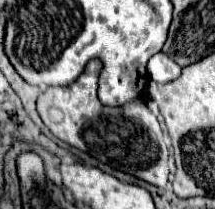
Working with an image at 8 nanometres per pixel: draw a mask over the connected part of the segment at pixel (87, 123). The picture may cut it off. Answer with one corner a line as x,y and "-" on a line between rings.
94,58
86,64
86,70
72,84
46,88
36,100
42,122
62,142
94,156
96,160
120,172
132,174
148,184
164,188
168,184
168,148
164,144
162,128
156,116
142,102
130,102
122,108
100,104
96,96
100,70
102,62

